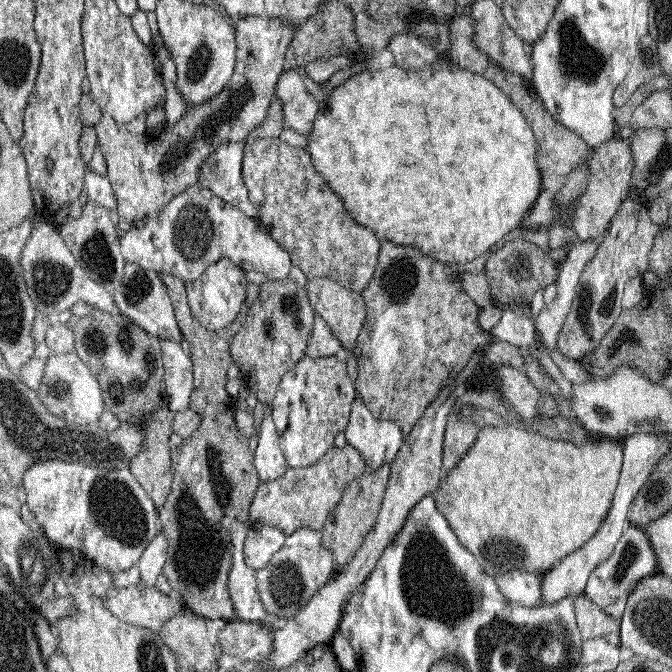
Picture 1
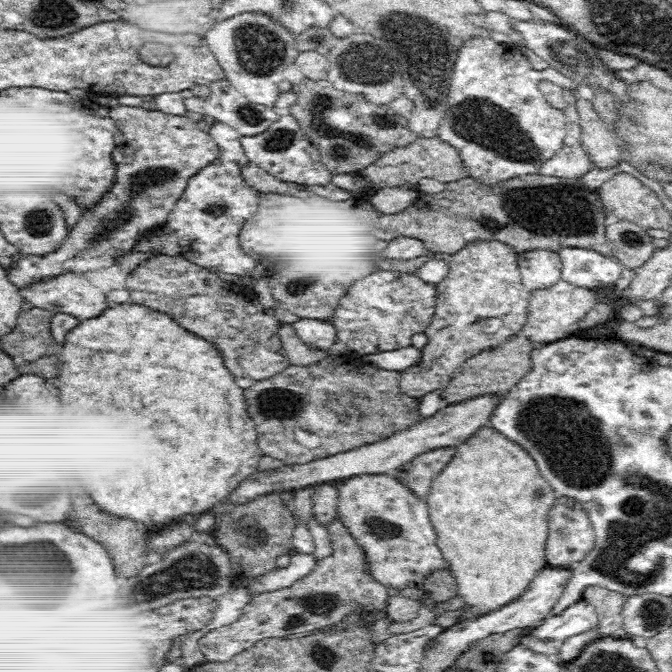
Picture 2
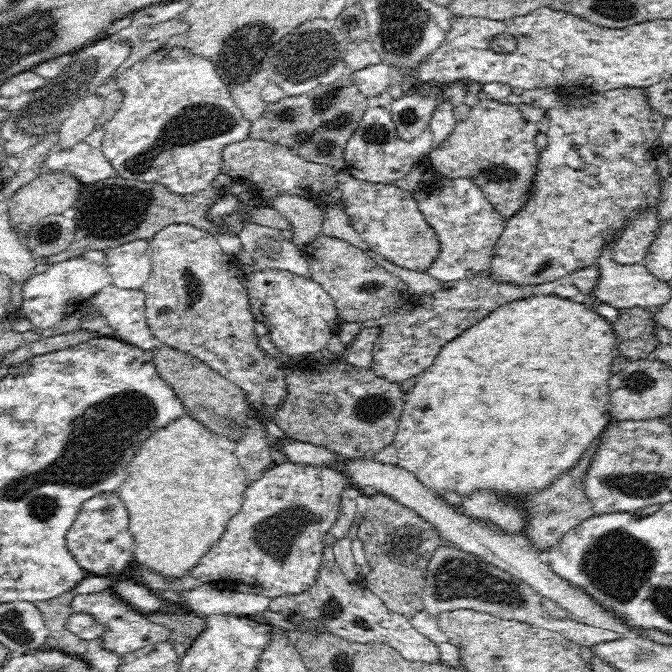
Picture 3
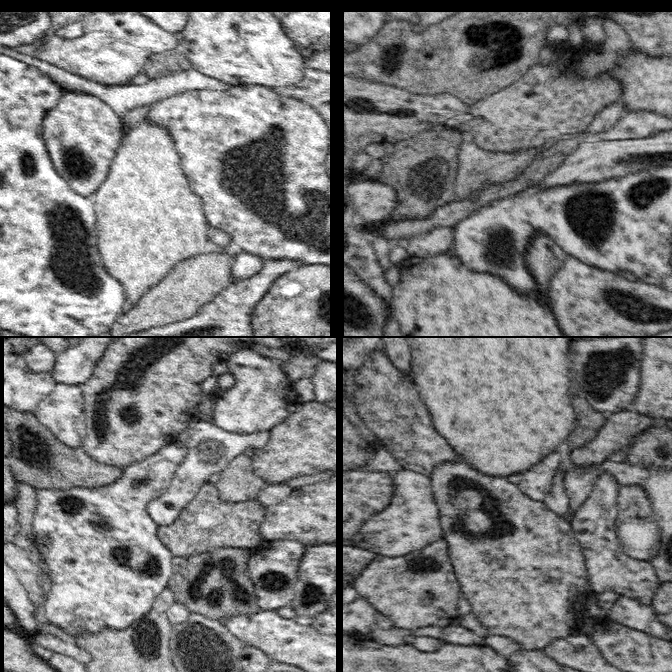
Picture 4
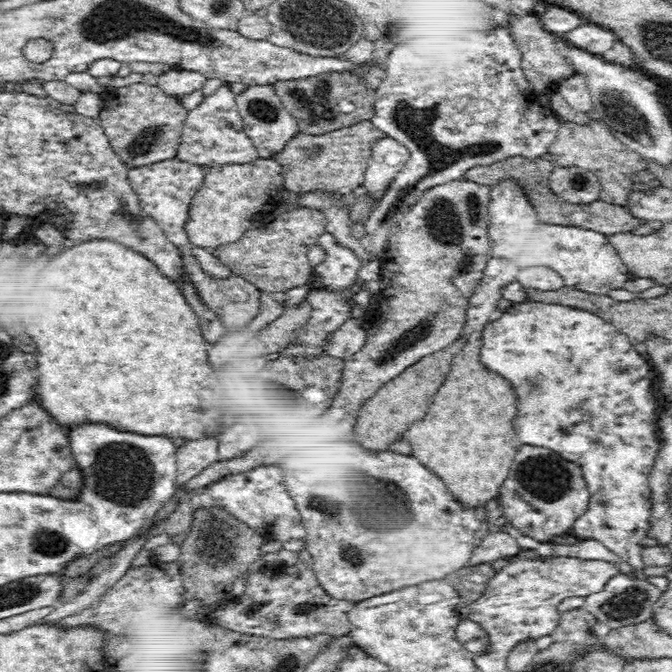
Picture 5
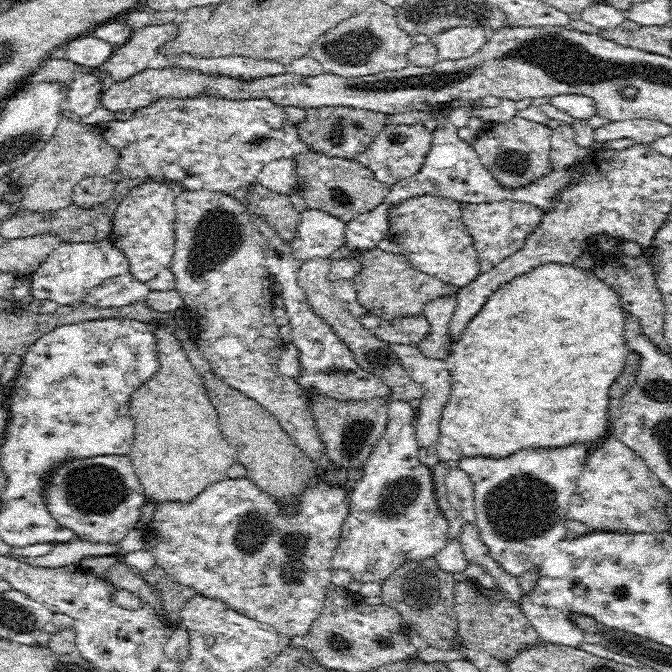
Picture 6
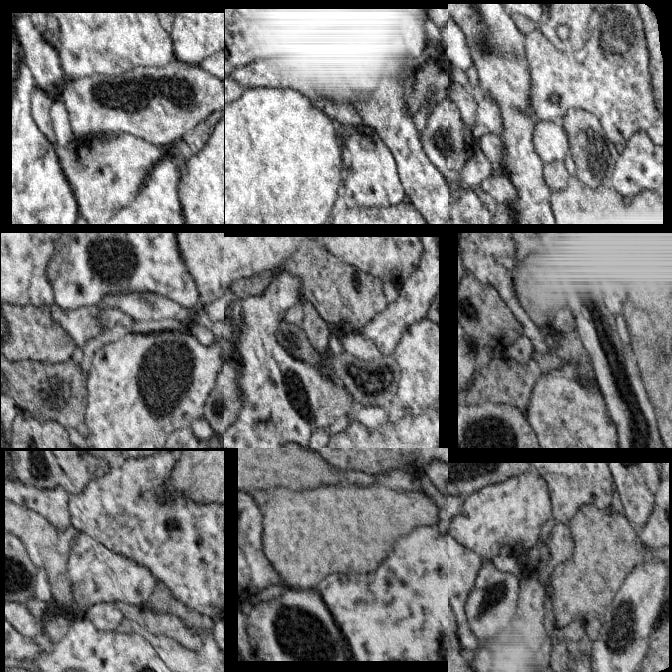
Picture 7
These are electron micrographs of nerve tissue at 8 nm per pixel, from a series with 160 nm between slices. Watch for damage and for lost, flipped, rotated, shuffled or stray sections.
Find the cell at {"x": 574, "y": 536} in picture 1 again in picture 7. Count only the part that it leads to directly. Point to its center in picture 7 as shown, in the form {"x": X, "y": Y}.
{"x": 308, "y": 535}

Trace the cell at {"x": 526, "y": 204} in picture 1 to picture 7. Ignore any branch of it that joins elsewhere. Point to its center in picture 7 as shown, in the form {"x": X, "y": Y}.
{"x": 266, "y": 170}

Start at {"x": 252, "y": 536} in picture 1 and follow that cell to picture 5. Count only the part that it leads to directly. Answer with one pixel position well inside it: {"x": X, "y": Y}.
{"x": 511, "y": 220}

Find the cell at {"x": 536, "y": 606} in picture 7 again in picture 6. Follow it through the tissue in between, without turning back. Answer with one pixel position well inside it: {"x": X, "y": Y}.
{"x": 20, "y": 258}

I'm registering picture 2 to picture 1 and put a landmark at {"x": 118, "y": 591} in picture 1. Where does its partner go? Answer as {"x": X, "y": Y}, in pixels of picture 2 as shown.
{"x": 574, "y": 134}

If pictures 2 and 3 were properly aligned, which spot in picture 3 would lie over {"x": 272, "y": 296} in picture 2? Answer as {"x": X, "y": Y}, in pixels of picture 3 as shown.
{"x": 401, "y": 303}

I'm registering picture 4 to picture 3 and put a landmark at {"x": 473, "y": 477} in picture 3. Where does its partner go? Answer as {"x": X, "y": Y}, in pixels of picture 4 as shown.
{"x": 475, "y": 260}

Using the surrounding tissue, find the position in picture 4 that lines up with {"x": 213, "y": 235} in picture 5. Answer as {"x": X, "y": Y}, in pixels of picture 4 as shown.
{"x": 372, "y": 477}

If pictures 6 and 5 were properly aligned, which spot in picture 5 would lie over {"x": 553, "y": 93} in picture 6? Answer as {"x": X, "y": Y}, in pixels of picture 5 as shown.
{"x": 118, "y": 54}

